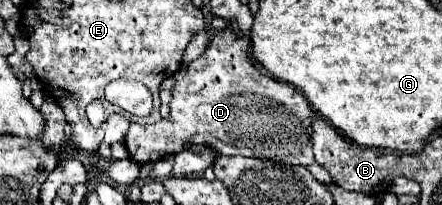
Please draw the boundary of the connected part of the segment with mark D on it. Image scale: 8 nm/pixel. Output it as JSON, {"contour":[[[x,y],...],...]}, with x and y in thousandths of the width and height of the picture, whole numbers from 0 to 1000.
{"contour":[[[523,132],[500,141],[477,190],[468,249],[437,307],[428,307],[414,385],[391,424],[391,493],[382,571],[364,580],[351,610],[310,610],[296,600],[287,649],[287,737],[310,795],[346,795],[378,756],[396,756],[414,737],[419,698],[428,707],[473,707],[500,756],[550,756],[581,776],[622,776],[649,805],[686,805],[704,824],[704,844],[735,902],[749,902],[753,873],[726,815],[704,737],[704,659],[708,659],[708,580],[717,551],[704,532],[695,483],[649,405],[622,395],[613,366],[590,356],[572,307],[563,307],[563,180],[550,161],[532,161]]]}

